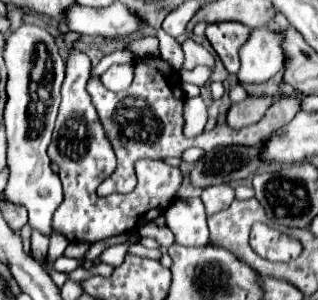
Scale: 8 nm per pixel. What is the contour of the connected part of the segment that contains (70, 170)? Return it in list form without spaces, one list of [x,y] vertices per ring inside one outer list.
[[[70,50],[66,60],[66,78],[62,82],[62,104],[56,118],[56,128],[52,142],[48,146],[50,160],[56,160],[60,166],[60,180],[64,184],[64,202],[54,212],[52,228],[64,234],[70,242],[88,242],[104,240],[134,228],[144,226],[146,222],[156,220],[176,198],[176,190],[182,182],[178,168],[164,164],[162,160],[138,160],[138,184],[128,194],[110,194],[106,198],[96,196],[96,188],[116,170],[114,148],[100,124],[98,112],[92,106],[86,82],[90,78],[90,58],[80,50]]]

